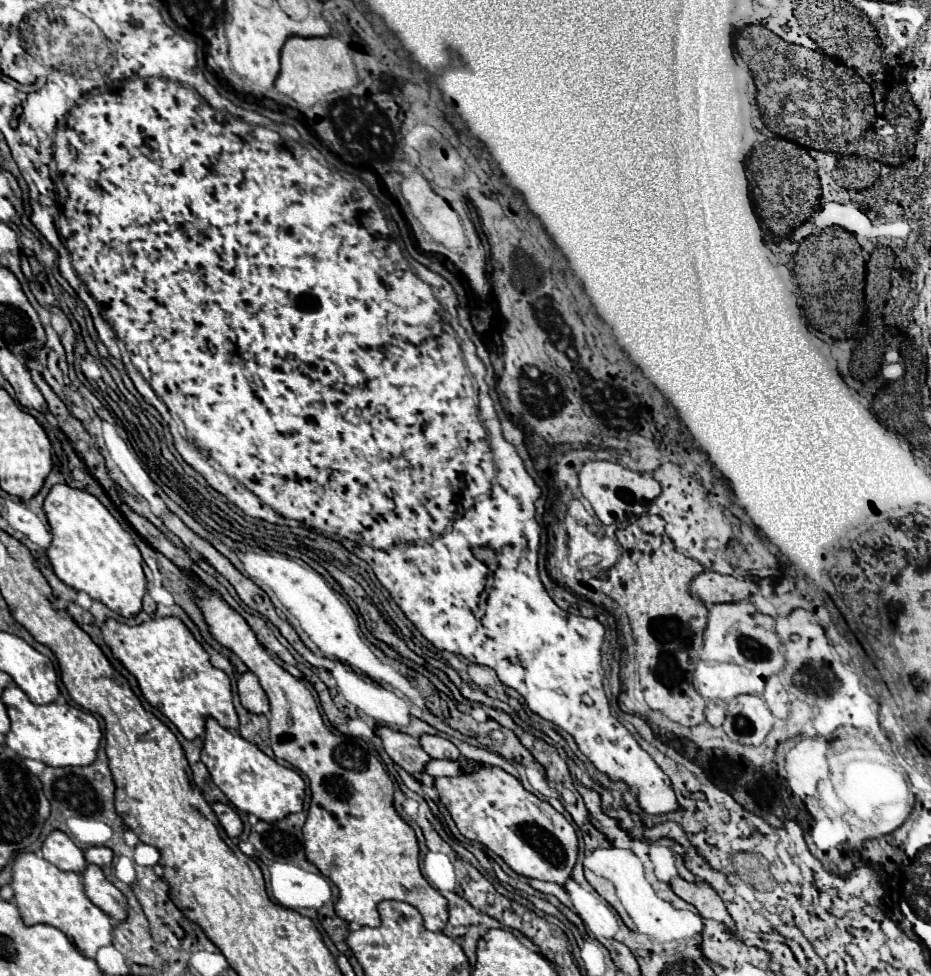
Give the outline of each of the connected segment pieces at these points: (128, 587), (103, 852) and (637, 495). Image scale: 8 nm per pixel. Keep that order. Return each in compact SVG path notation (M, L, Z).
M56 484L44 500L44 512L52 532L48 558L54 574L64 584L104 602L124 618L136 616L142 610L142 596L146 594L142 554L108 508L86 490Z
M90 846L88 850L84 850L84 858L86 858L88 864L100 866L106 876L112 874L112 858L114 858L114 854L112 854L110 848L106 848L106 846Z
M592 460L580 470L580 490L602 524L628 524L632 518L648 512L648 504L660 494L660 484L646 472L628 470L616 462Z

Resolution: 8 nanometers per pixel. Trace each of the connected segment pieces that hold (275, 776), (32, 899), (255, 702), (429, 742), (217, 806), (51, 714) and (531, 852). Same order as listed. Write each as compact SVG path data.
M214 718L206 720L206 742L202 748L202 762L206 764L214 784L238 810L246 814L254 814L264 822L276 824L288 814L302 810L306 784L300 774L292 768L280 766L276 760L256 748L256 744L244 740L234 730L222 728Z
M22 852L12 864L10 886L24 924L50 924L62 930L68 940L88 958L96 958L98 948L112 944L110 916L86 898L80 874L64 872L34 852Z
M244 672L238 678L238 694L240 694L240 702L246 710L250 710L254 714L266 714L270 710L268 696L252 672Z
M422 736L420 744L430 754L430 758L440 758L440 760L458 760L460 758L460 750L448 738Z
M214 802L214 804L212 804L212 810L216 812L216 816L218 816L218 820L220 820L220 824L222 824L224 832L226 832L230 838L240 836L240 832L242 832L242 828L244 828L244 824L242 824L240 816L236 814L236 810L234 810L232 806L222 804L222 802Z
M8 686L2 694L2 700L12 720L12 728L6 734L6 746L21 758L42 760L48 766L88 766L92 760L96 760L102 732L98 720L90 712L56 702L36 706L18 686Z
M482 766L474 774L436 778L442 804L450 810L458 830L496 852L516 874L564 886L570 880L578 854L574 826L548 802L528 792L520 780L500 768Z

